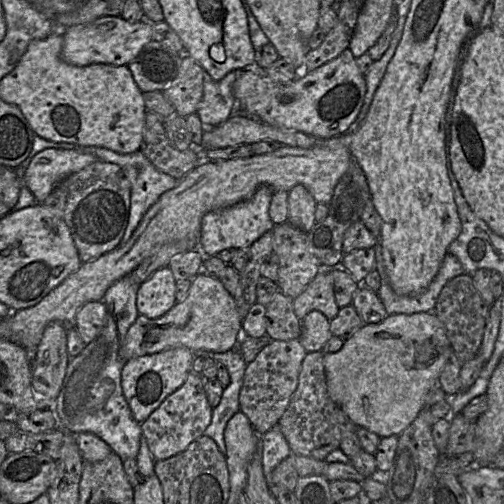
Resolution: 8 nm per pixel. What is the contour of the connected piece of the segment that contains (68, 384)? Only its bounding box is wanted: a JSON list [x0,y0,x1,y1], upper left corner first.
[54,275,142,461]

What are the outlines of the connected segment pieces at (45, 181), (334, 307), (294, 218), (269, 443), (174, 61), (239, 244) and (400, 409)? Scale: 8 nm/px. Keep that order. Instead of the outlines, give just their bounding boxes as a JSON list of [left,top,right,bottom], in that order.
[[23,149,99,204],[293,269,340,320],[288,184,316,233],[261,424,292,485],[127,40,183,93],[199,187,275,257],[324,312,451,437]]

